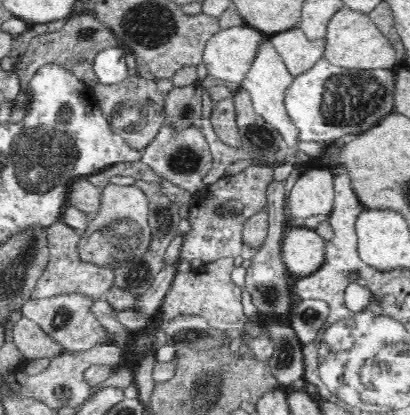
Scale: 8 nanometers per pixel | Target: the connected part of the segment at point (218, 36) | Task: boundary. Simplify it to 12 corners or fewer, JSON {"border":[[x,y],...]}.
{"border":[[221,28],[202,62],[211,81],[242,85],[264,33]]}

